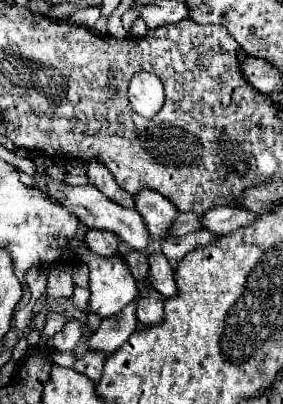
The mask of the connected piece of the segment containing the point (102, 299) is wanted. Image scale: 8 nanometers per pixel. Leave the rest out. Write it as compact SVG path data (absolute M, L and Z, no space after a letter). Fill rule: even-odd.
M75 237L71 242L71 247L78 252L80 263L88 264L90 268L90 312L98 314L100 318L112 318L116 316L128 302L132 302L138 294L136 280L132 278L128 266L122 262L120 254L114 254L110 258L102 258L91 252L86 244Z

